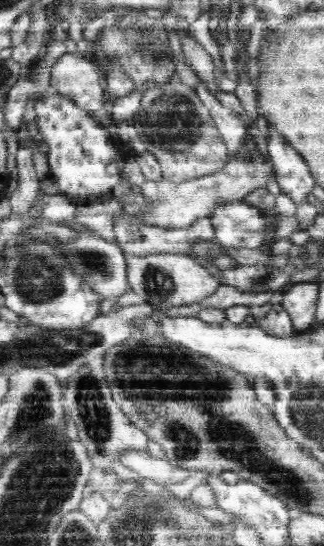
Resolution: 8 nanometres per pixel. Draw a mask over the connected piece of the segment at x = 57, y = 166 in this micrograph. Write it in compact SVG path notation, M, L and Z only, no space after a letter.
M55 92L37 99L33 108L37 115L37 131L47 144L49 175L57 181L59 195L67 196L78 207L79 204L105 202L113 205L112 193L120 182L116 162L114 140L105 129L93 120L90 111L84 111L69 99L59 98Z

